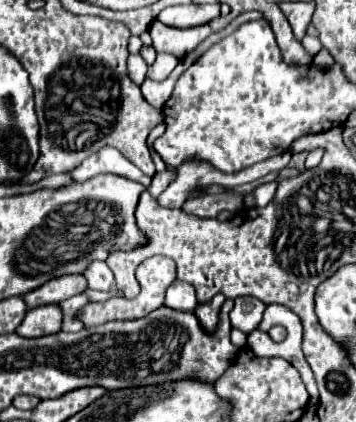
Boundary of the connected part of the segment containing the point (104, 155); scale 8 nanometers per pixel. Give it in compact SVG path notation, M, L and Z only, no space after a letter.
M100 148L96 154L92 154L88 160L84 160L78 170L70 172L72 178L76 182L84 182L92 176L98 176L98 174L116 174L116 176L124 176L124 178L130 178L130 180L136 180L140 182L144 188L150 188L150 182L152 178L144 176L132 162L128 162L116 148Z

